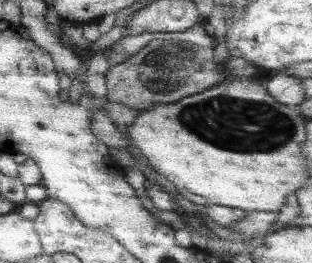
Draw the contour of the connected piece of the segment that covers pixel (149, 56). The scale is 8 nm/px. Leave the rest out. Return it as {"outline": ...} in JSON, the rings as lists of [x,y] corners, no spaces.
{"outline":[[[177,40],[150,41],[150,44],[144,46],[140,52],[112,67],[105,75],[107,101],[124,105],[126,109],[134,109],[134,111],[144,111],[150,109],[150,106],[180,101],[185,97],[204,92],[208,87],[223,84],[223,80],[223,63],[215,63],[213,47],[198,47]]]}

